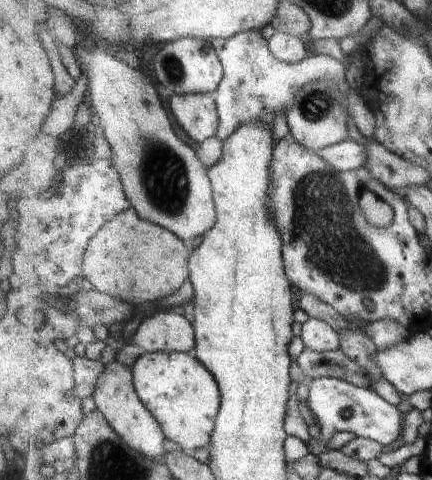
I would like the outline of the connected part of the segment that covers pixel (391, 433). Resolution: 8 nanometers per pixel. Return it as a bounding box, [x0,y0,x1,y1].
[309,377,405,454]

